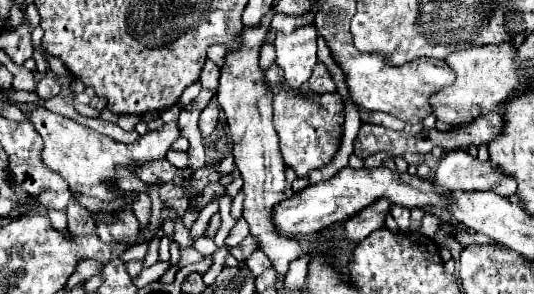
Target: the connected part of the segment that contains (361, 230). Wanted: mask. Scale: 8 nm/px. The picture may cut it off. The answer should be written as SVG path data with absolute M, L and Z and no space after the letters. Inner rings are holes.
M374 202L374 206L368 206L368 210L362 210L362 214L348 218L344 224L346 240L360 242L368 238L374 230L384 226L384 218L388 214L390 214L390 202Z

